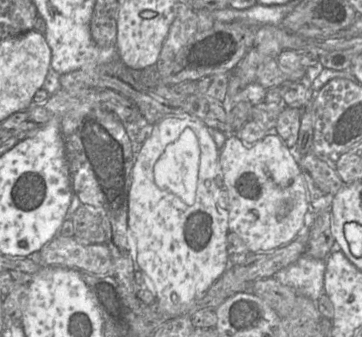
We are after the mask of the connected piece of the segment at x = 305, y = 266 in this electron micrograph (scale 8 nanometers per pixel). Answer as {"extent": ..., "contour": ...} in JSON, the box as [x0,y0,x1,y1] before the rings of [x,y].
{"extent":[273,253,326,301],"contour":[[[305,253],[291,265],[277,271],[273,277],[297,294],[317,301],[324,293],[325,270],[326,259],[316,259]]]}

